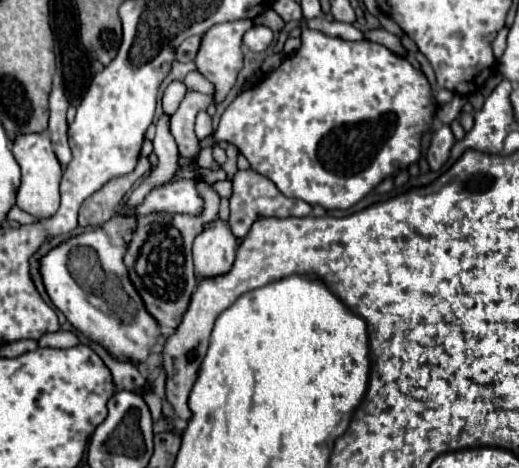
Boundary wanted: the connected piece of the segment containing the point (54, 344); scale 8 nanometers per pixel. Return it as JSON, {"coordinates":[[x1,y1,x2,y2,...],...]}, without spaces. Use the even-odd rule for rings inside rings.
{"coordinates":[[58,330,58,332,52,332,52,334,44,334,40,340,38,340,38,346,48,346,48,348,70,348,70,346,78,345,78,336,74,332,64,332,64,330]]}

